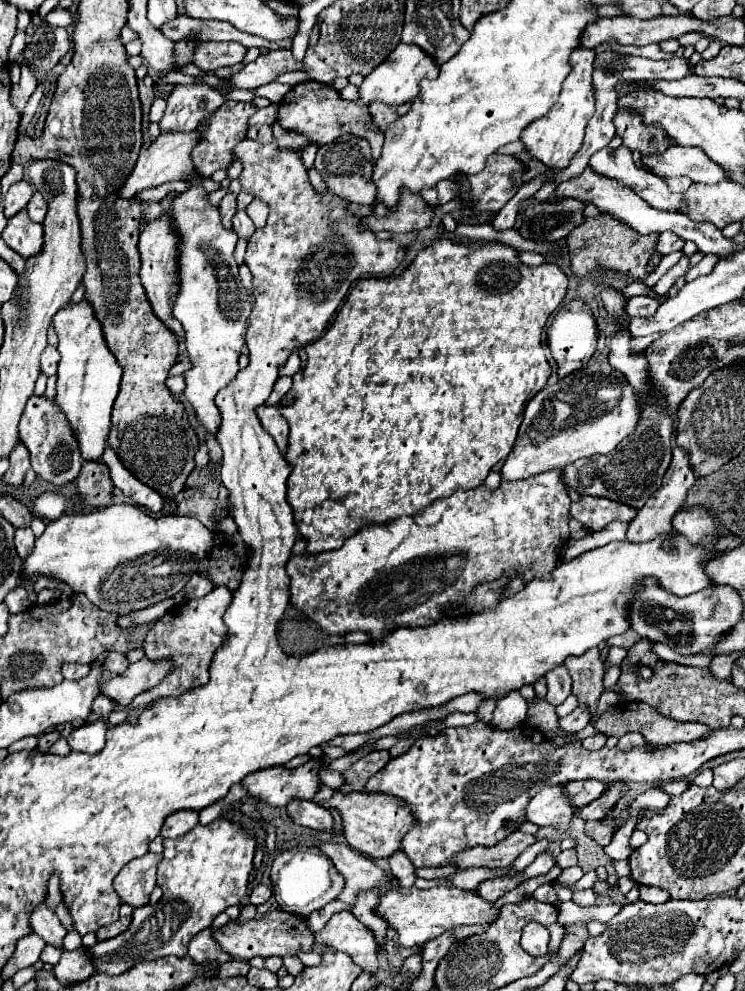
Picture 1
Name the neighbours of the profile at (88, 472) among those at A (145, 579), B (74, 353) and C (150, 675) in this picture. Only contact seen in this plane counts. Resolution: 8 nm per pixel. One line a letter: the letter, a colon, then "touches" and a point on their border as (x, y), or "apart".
A: touches (103, 506)
B: touches (91, 461)
C: apart

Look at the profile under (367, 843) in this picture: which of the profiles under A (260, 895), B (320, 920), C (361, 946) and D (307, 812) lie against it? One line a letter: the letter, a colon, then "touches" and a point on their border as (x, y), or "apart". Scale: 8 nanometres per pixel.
A: apart
B: apart
C: apart
D: touches (324, 807)

